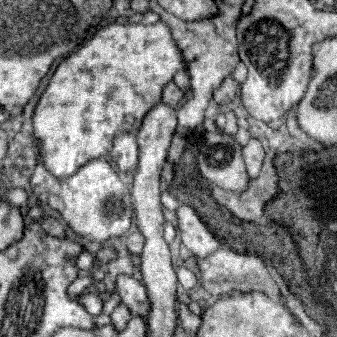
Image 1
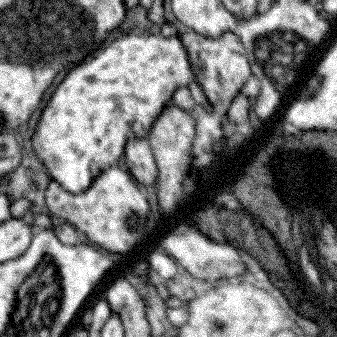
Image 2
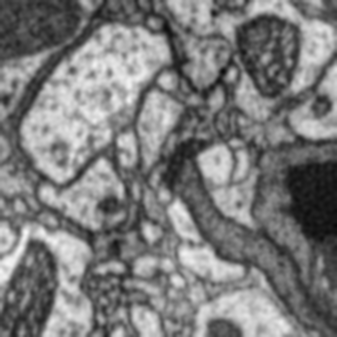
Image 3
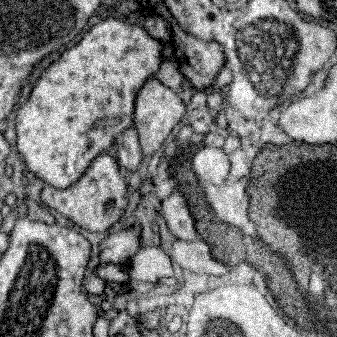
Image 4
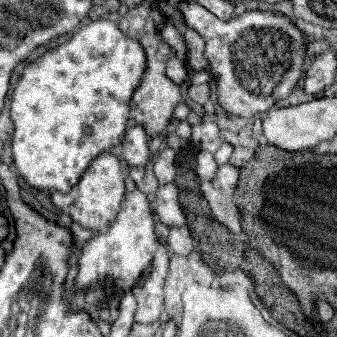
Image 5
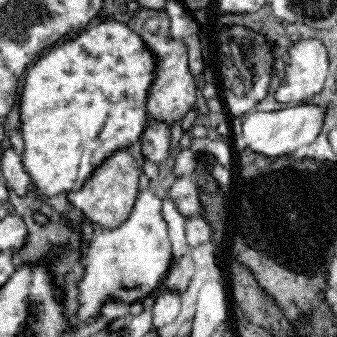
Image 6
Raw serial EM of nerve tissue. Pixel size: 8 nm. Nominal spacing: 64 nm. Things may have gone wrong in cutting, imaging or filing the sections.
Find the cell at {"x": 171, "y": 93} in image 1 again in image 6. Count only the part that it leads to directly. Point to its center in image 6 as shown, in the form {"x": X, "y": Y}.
{"x": 187, "y": 26}

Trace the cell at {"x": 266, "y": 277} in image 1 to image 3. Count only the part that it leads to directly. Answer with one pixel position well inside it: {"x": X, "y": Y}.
{"x": 203, "y": 260}

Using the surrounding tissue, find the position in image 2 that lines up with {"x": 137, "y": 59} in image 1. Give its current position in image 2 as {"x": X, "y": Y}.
{"x": 152, "y": 70}

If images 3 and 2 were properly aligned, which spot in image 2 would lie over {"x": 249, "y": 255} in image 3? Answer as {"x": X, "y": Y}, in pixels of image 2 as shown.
{"x": 230, "y": 241}

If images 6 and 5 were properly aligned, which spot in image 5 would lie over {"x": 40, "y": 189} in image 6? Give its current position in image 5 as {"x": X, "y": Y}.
{"x": 27, "y": 190}

